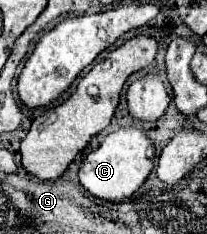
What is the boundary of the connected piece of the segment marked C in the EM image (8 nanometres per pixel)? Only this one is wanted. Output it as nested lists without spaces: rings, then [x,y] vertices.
[[[120,127],[118,131],[112,131],[102,137],[100,145],[90,151],[84,161],[80,163],[78,179],[84,189],[88,189],[90,195],[108,199],[108,201],[122,201],[130,197],[138,187],[144,183],[144,179],[154,169],[156,161],[156,147],[148,133],[142,127]]]

